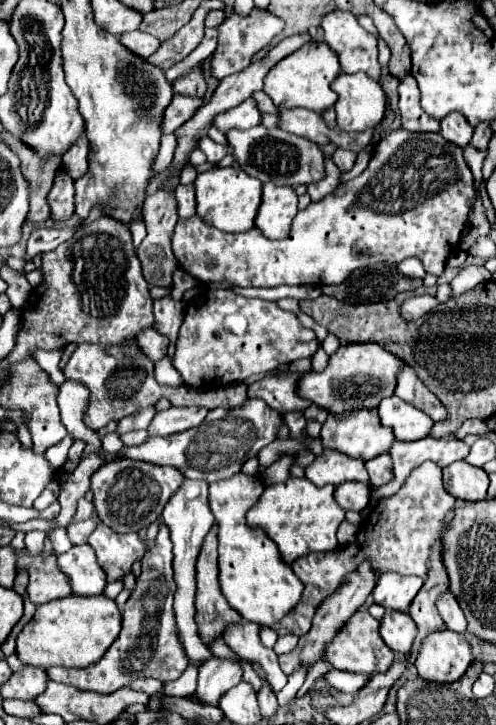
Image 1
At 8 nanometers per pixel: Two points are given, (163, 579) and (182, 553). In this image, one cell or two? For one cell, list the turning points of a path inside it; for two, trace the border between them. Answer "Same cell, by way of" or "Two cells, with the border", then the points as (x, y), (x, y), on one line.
Two cells, with the border (164, 522), (169, 526), (171, 541), (173, 542), (172, 568), (176, 583), (173, 603), (174, 622), (177, 637), (186, 656)

